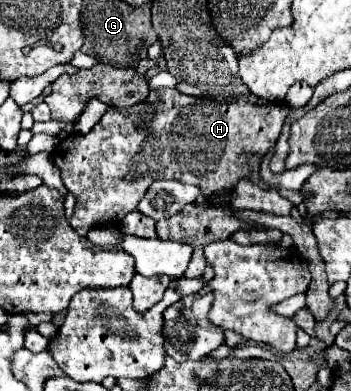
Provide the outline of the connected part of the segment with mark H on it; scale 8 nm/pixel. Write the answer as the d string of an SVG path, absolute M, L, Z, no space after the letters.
M175 88L151 90L143 102L131 108L107 108L103 120L99 120L89 134L69 134L53 150L53 162L61 170L63 184L77 200L71 226L77 230L77 234L85 236L87 230L97 224L117 224L125 214L137 210L137 204L155 180L179 180L185 184L193 184L201 188L207 198L213 192L235 188L235 184L243 176L251 176L251 180L263 188L259 176L253 176L249 172L247 158L251 154L263 156L277 142L289 110L291 108L287 104L267 102L263 98L255 98L253 94L241 96L231 104L219 104L181 94Z

